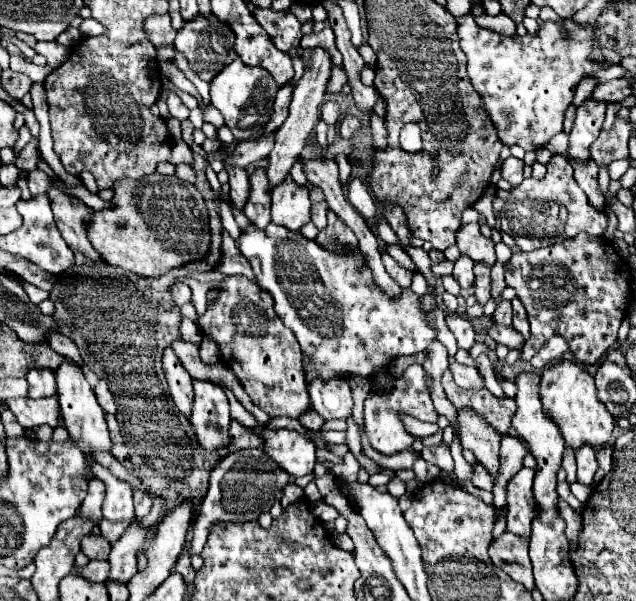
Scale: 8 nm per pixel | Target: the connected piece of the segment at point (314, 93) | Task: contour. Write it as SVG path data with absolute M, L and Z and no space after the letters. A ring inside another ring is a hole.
M315 46L313 52L311 52L309 68L305 68L305 74L293 86L293 98L291 98L291 104L289 104L289 116L281 124L281 128L275 132L275 146L269 152L269 166L265 170L267 178L269 178L269 188L279 186L281 180L285 180L289 176L291 166L301 156L301 150L305 148L307 138L315 130L315 126L319 122L319 116L321 116L321 104L325 100L325 90L327 90L329 76L331 76L331 54L327 50Z

